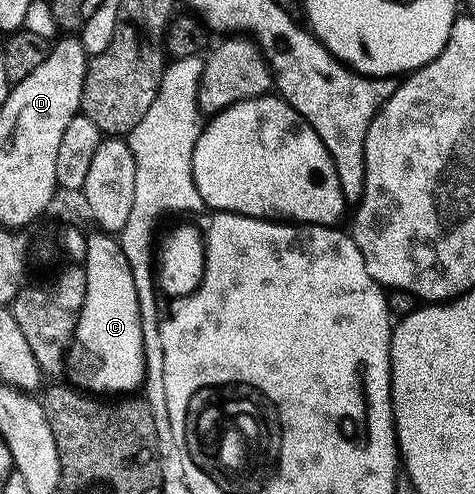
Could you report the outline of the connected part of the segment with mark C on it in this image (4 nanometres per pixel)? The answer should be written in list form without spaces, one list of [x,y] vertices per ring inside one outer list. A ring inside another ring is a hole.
[[[104,233],[88,236],[87,257],[84,261],[87,273],[87,301],[77,322],[75,342],[67,353],[67,376],[76,388],[95,395],[133,395],[146,382],[143,327],[139,293],[135,293],[135,277],[123,253],[120,242],[112,235]]]

